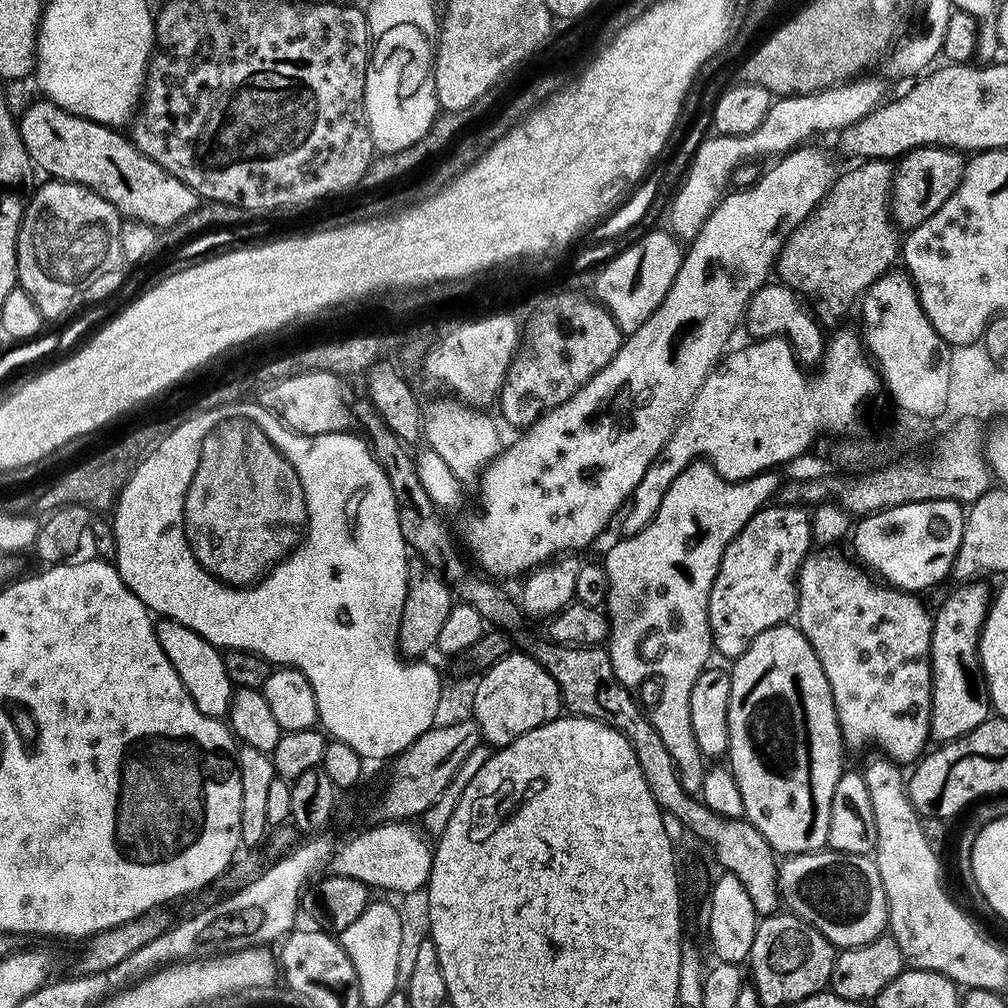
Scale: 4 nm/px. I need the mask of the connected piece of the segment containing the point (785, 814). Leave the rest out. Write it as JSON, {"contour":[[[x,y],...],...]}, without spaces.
{"contour":[[[785,622],[774,626],[770,630],[762,630],[754,642],[741,656],[735,657],[733,668],[730,668],[732,681],[730,682],[730,706],[728,707],[728,750],[727,763],[730,765],[732,776],[737,782],[738,790],[742,794],[742,805],[745,807],[744,815],[748,821],[770,842],[773,852],[781,857],[806,855],[809,852],[819,852],[828,843],[830,834],[830,802],[834,799],[834,786],[838,786],[838,778],[846,771],[844,752],[846,745],[844,736],[840,732],[840,719],[834,706],[834,698],[830,694],[830,682],[826,682],[826,674],[818,662],[818,654],[810,646],[810,642],[800,632],[799,627]]]}

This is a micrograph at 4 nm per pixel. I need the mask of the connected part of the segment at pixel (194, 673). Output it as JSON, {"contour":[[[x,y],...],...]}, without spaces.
{"contour":[[[163,618],[155,621],[156,637],[174,670],[182,678],[182,686],[190,694],[194,706],[202,710],[202,714],[224,718],[229,715],[229,708],[234,691],[232,676],[228,673],[228,668],[224,665],[221,649],[217,648],[202,634],[190,630],[190,626],[182,626],[182,622],[177,620],[166,620]]]}

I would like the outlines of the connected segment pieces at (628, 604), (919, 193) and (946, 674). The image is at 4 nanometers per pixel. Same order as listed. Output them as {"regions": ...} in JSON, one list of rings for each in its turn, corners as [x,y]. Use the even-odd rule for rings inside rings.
{"regions":[[[[697,458],[672,480],[668,493],[656,511],[656,518],[638,534],[617,539],[603,553],[602,567],[609,584],[608,604],[622,608],[610,614],[613,622],[606,641],[606,651],[612,659],[614,674],[620,685],[636,697],[637,704],[644,710],[644,717],[654,726],[654,730],[658,730],[670,758],[674,758],[682,786],[693,794],[700,794],[703,790],[706,760],[698,750],[694,726],[690,726],[690,690],[694,690],[698,674],[709,667],[711,660],[708,659],[714,656],[708,621],[710,590],[714,586],[726,546],[730,546],[742,526],[750,522],[752,515],[777,495],[782,480],[776,474],[775,471],[765,470],[739,482],[726,480],[716,473],[715,466],[703,458]]],[[[947,146],[913,148],[899,159],[890,202],[892,219],[901,229],[911,230],[926,222],[955,194],[964,178],[966,160],[959,151]],[[900,164],[900,166],[899,166]],[[904,227],[904,228],[903,228]]],[[[982,580],[959,583],[933,613],[929,737],[938,744],[964,736],[992,714],[992,696],[980,664],[981,630],[992,597],[985,584]]]]}

